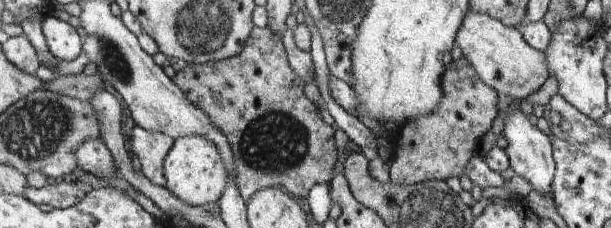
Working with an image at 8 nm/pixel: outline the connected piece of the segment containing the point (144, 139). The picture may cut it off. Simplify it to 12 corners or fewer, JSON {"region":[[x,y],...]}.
{"region":[[135,124],[127,140],[144,176],[165,187],[164,162],[176,139]]}

